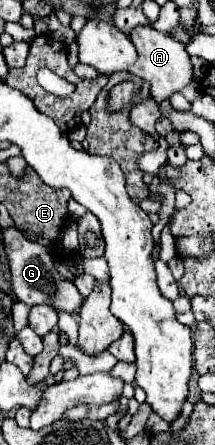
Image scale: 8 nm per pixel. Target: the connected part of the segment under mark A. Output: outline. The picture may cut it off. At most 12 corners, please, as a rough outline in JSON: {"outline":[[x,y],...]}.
{"outline":[[151,26],[133,28],[129,74],[157,102],[191,82],[185,46]]}

